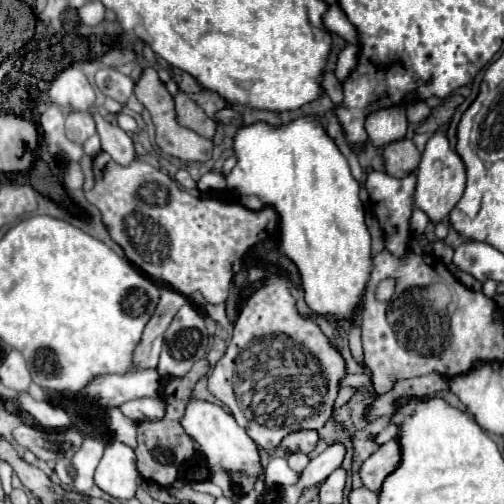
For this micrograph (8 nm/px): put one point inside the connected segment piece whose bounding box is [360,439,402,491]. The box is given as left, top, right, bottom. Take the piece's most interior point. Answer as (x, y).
(387, 459)

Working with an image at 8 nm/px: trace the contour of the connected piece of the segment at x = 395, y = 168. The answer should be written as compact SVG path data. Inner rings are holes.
M410 139L386 145L382 155L384 155L386 173L390 173L392 177L406 177L414 173L420 165L420 151Z

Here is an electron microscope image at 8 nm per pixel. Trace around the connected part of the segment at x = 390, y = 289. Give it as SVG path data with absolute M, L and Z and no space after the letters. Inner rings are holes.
M384 279L378 283L376 287L376 299L380 301L388 301L394 293L394 287L396 287L396 279Z

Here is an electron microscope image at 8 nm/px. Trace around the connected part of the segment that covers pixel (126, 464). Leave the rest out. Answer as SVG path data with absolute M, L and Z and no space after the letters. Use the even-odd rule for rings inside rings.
M112 441L106 445L104 457L96 469L94 483L114 499L128 501L134 497L138 487L136 455L130 447Z

